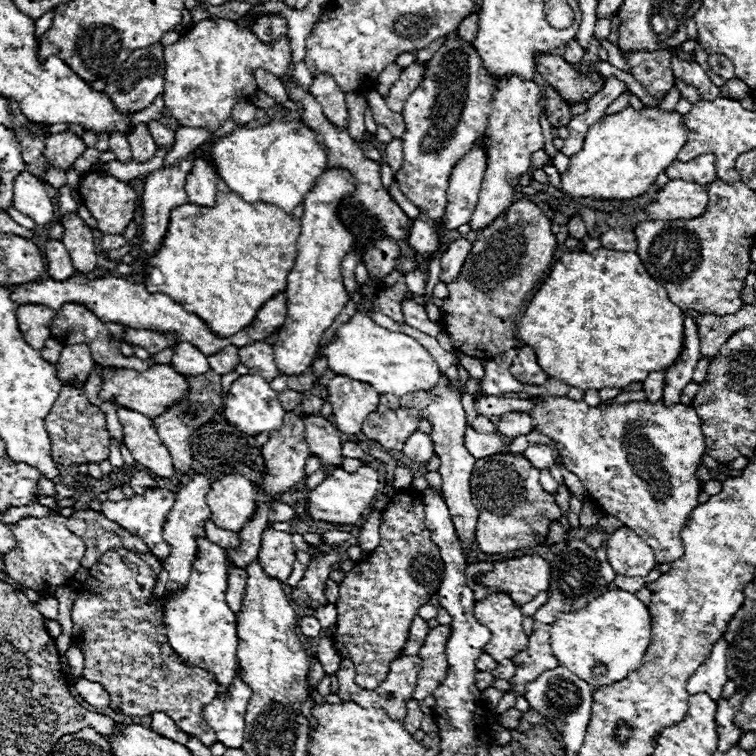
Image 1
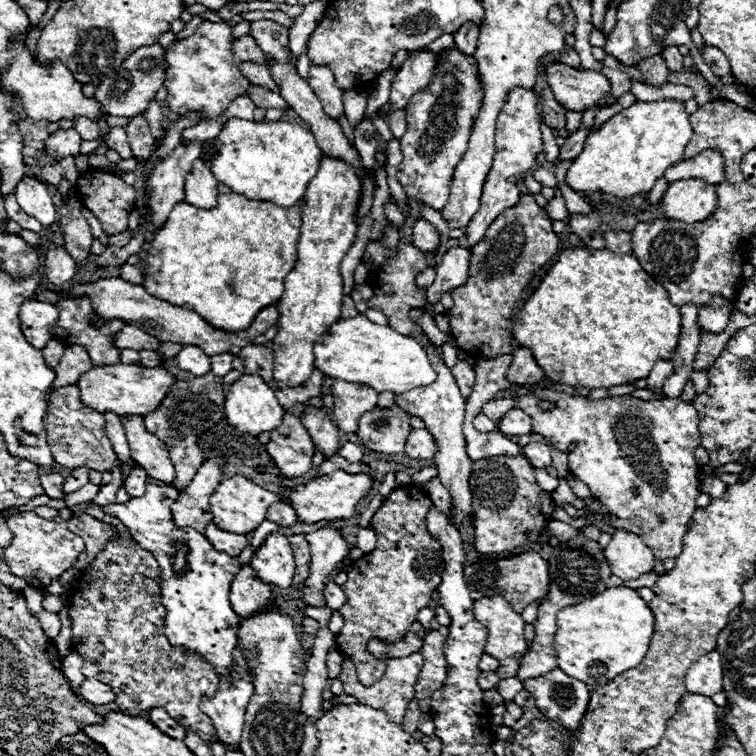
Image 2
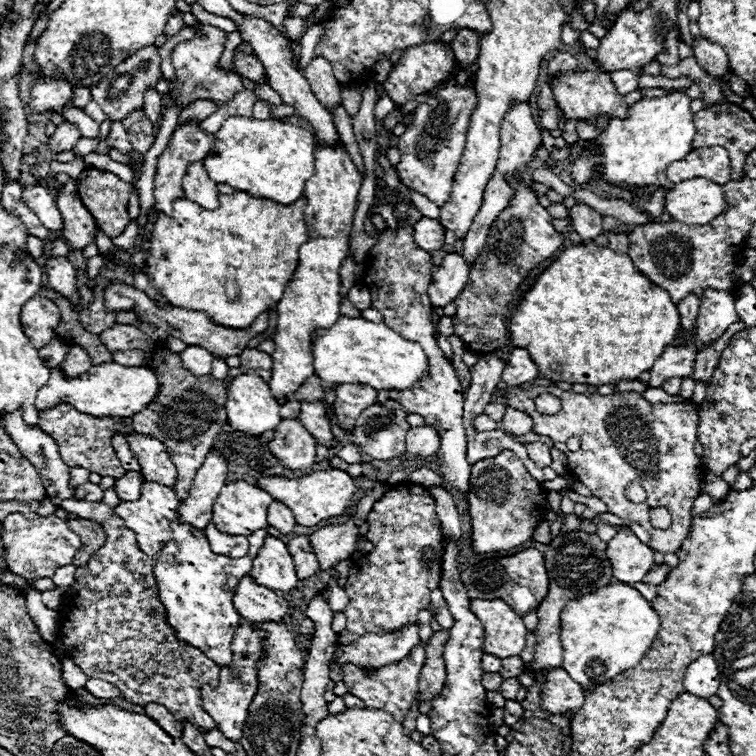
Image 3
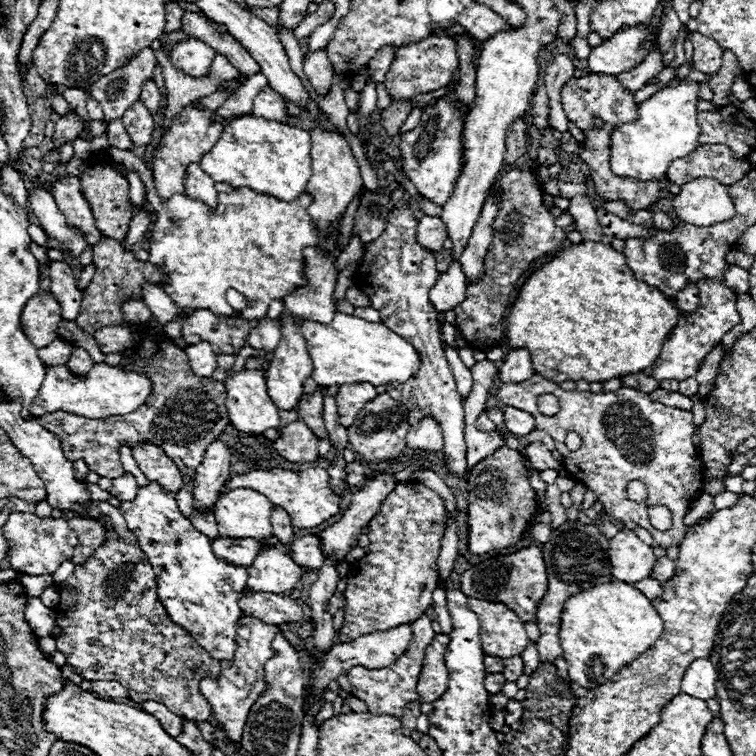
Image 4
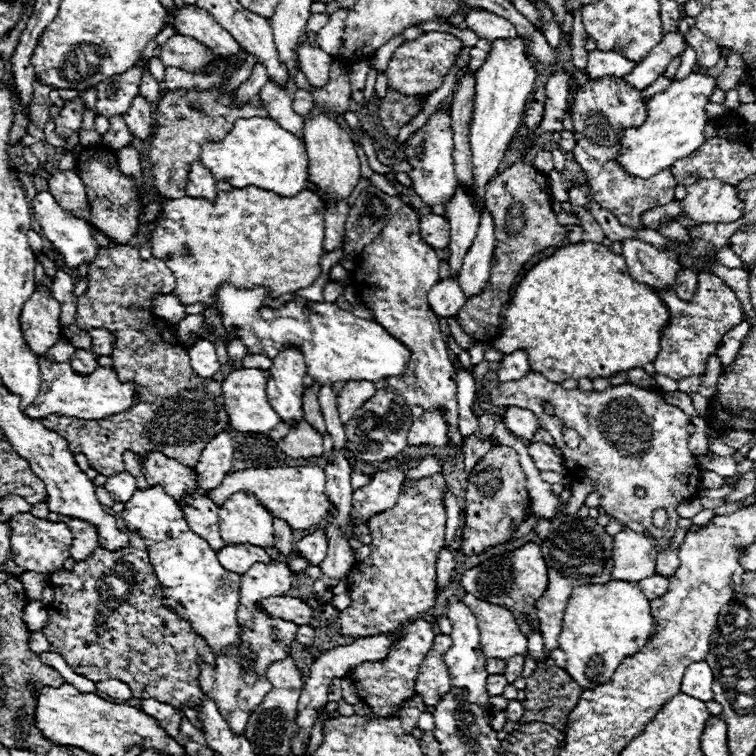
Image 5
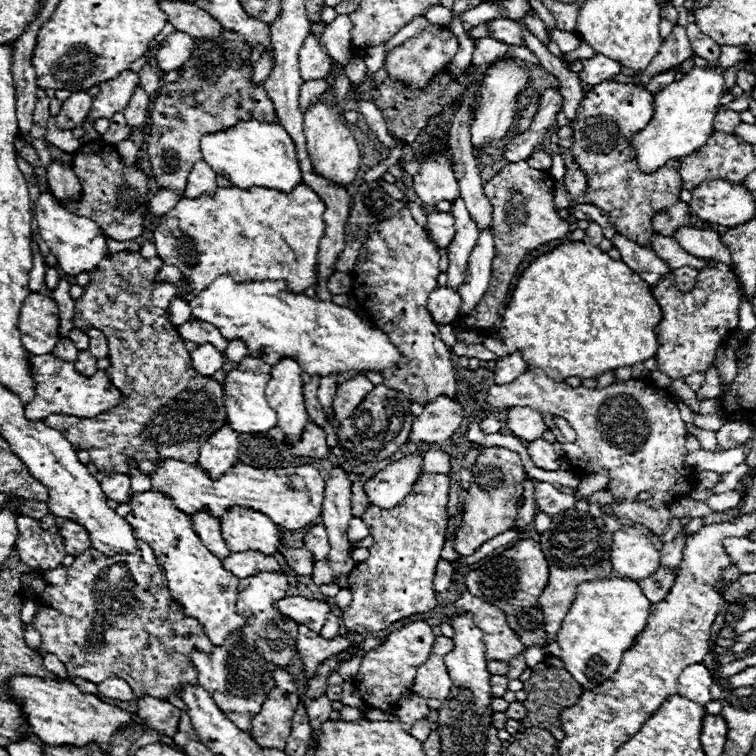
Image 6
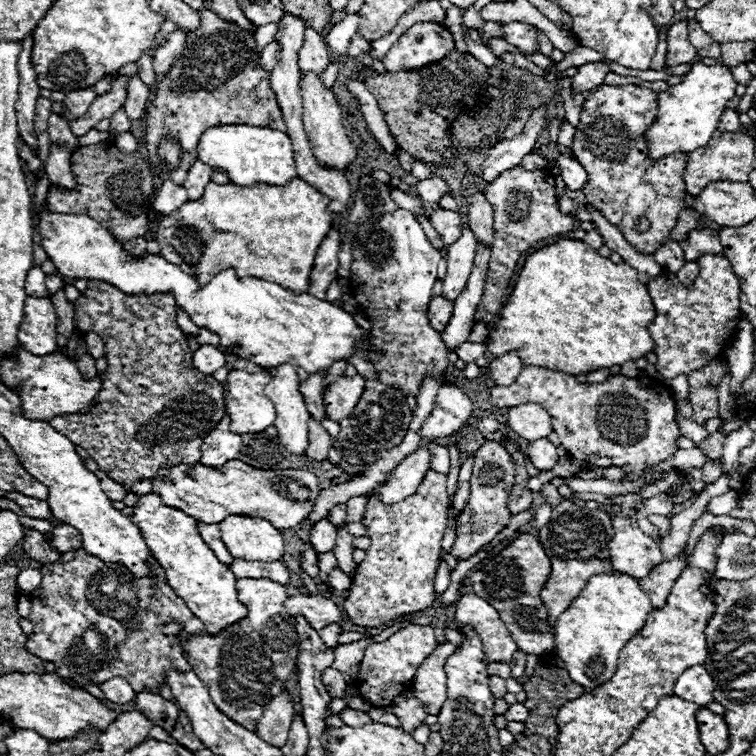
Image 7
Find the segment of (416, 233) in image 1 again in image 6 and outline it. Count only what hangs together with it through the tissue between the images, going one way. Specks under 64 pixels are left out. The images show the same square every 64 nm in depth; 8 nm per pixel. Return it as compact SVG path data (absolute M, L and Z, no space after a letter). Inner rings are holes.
M432 212L426 216L426 234L438 248L448 248L454 238L454 218L448 212Z

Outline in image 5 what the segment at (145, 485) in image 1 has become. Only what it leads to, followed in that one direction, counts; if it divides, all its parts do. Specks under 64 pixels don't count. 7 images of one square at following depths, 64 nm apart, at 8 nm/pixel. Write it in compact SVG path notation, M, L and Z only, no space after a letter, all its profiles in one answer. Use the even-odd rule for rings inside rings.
M126 472L124 474L116 474L116 476L110 476L104 488L110 492L110 496L116 502L128 502L134 496L134 492L138 490L134 476L130 476Z

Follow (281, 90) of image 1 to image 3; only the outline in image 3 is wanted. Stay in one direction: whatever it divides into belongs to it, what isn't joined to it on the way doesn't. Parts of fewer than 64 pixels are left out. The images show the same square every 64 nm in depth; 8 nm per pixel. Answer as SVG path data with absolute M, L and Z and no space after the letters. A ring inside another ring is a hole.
M240 52L234 54L234 68L240 76L252 80L252 82L268 82L268 76L266 76L266 70L262 68L260 60L254 58L254 56L244 56Z

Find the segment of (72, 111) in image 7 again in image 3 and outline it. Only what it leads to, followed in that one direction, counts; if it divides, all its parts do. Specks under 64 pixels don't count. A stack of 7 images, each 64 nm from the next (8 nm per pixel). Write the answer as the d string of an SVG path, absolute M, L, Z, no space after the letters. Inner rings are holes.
M66 122L66 124L60 124L60 126L56 128L56 132L50 136L48 148L50 148L54 154L64 152L64 150L74 150L74 146L76 146L78 140L80 140L80 130L78 130L74 124Z

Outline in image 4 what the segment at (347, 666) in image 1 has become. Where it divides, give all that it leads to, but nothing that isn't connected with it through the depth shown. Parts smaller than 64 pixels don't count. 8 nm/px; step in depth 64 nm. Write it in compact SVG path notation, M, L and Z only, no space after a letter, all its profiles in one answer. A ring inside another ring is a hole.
M422 614L416 622L412 622L412 628L414 628L414 640L410 642L410 646L404 652L404 656L400 656L394 664L390 664L386 668L374 668L374 670L368 670L368 668L362 668L362 666L354 666L346 674L352 694L356 698L364 700L372 714L390 714L394 718L400 718L400 714L406 708L406 704L410 704L414 698L418 698L416 684L418 684L424 652L426 652L426 648L430 646L432 638L434 638L434 630L432 630L430 618L426 614Z

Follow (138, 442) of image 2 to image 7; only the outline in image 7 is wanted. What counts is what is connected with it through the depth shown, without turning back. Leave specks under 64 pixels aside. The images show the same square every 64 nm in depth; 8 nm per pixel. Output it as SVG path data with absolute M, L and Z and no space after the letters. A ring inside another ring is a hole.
M240 460L228 462L222 468L210 468L200 462L162 468L152 478L152 484L166 506L186 510L202 522L212 524L222 522L230 514L250 514L270 520L278 530L300 526L310 516L322 490L320 480L310 470L258 470Z

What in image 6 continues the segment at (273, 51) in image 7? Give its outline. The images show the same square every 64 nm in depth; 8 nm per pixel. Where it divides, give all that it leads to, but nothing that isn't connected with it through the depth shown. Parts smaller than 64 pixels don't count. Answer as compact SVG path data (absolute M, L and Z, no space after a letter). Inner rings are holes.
M262 54L262 56L260 56L260 60L258 60L258 62L256 62L256 66L254 66L252 86L258 86L258 84L266 82L266 78L268 78L270 70L272 70L272 60L270 60L266 54Z

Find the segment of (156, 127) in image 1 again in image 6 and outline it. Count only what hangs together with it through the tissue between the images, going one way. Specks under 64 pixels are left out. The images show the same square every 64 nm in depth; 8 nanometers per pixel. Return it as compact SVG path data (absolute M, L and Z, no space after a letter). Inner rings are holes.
M144 64L142 70L140 70L140 84L142 84L142 90L146 90L146 94L150 96L156 96L158 94L158 84L160 78L154 74L152 66L150 64Z

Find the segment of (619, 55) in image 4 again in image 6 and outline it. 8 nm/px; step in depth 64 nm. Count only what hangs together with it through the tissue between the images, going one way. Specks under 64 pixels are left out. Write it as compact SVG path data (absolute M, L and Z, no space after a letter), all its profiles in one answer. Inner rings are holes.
M596 54L590 60L584 60L584 70L578 72L580 80L588 86L600 84L602 80L608 80L612 76L618 76L622 72L622 64L618 64L612 58L606 58L602 54Z

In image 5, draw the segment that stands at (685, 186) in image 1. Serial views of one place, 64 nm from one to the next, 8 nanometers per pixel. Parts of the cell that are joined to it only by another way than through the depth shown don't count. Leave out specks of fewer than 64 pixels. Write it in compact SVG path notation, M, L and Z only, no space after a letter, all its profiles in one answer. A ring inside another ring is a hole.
M698 180L686 188L686 198L680 200L684 216L694 224L704 222L734 222L742 216L742 202L734 186L720 180Z

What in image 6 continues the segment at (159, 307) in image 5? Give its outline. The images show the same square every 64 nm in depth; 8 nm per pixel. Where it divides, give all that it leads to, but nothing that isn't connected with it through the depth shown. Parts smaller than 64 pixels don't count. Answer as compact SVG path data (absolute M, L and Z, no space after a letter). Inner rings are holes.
M174 296L172 300L170 300L170 304L168 304L168 314L170 314L170 320L172 320L172 324L174 326L180 326L180 324L184 324L186 320L190 320L190 308L186 306L186 302L184 300L180 300L178 296Z

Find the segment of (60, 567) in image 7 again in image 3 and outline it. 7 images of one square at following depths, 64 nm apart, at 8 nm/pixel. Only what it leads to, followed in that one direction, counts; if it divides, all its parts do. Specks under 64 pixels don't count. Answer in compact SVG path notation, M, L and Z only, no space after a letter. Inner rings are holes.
M66 500L60 508L82 518L94 518L108 532L106 544L86 566L76 570L76 580L64 594L60 630L66 636L62 640L66 654L88 678L102 678L118 686L122 700L142 708L156 702L166 706L178 722L198 726L202 734L214 730L214 720L200 706L200 690L206 684L218 686L220 666L206 658L202 650L176 640L158 598L154 562L138 548L134 532L104 502Z

